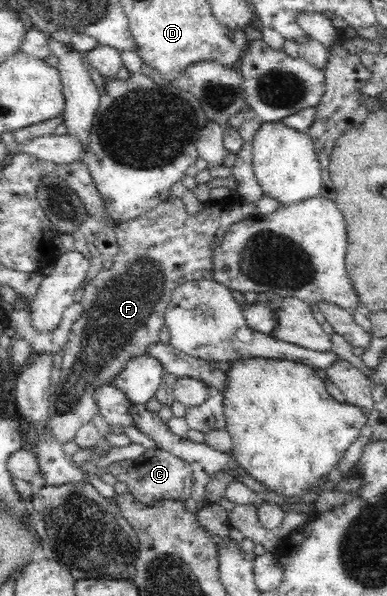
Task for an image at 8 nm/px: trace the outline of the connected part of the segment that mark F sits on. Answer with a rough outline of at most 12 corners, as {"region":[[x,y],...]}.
{"region":[[238,195],[191,215],[167,197],[113,225],[119,252],[83,290],[49,420],[74,442],[94,398],[160,342],[175,288],[212,280]]}

